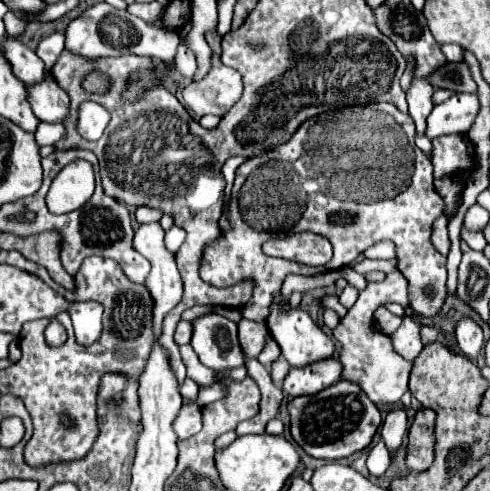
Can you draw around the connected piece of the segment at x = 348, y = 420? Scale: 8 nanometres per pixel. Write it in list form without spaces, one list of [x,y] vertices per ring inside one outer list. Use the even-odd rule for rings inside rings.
[[[340,380],[338,384],[326,388],[324,392],[318,392],[316,396],[300,396],[296,400],[290,400],[288,410],[292,422],[290,432],[296,444],[300,444],[306,454],[324,460],[346,458],[366,448],[382,422],[374,402],[358,388],[358,384],[348,380]]]

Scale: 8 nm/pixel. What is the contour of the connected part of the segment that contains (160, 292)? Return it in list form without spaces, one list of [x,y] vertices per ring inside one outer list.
[[[150,222],[150,224],[140,224],[138,230],[136,230],[136,236],[134,236],[134,248],[148,258],[148,262],[152,264],[152,272],[150,276],[146,278],[146,286],[154,298],[154,304],[156,304],[156,310],[154,310],[154,316],[156,316],[156,338],[160,336],[160,326],[162,326],[162,320],[166,316],[168,310],[172,310],[180,298],[182,298],[182,278],[178,274],[178,268],[176,268],[176,260],[174,260],[174,254],[166,250],[164,246],[164,230],[158,222]]]

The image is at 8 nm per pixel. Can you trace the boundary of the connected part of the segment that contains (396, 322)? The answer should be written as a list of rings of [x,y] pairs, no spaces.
[[[382,304],[382,306],[378,306],[378,310],[374,314],[374,324],[376,324],[376,328],[380,328],[380,332],[394,334],[398,330],[398,326],[402,324],[402,318],[394,316],[392,312],[388,312],[386,306]]]

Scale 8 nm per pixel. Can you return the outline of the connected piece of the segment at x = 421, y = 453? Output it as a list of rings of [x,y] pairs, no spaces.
[[[420,408],[408,430],[406,464],[414,472],[424,472],[434,462],[434,442],[436,442],[434,424],[436,412],[430,408]]]

